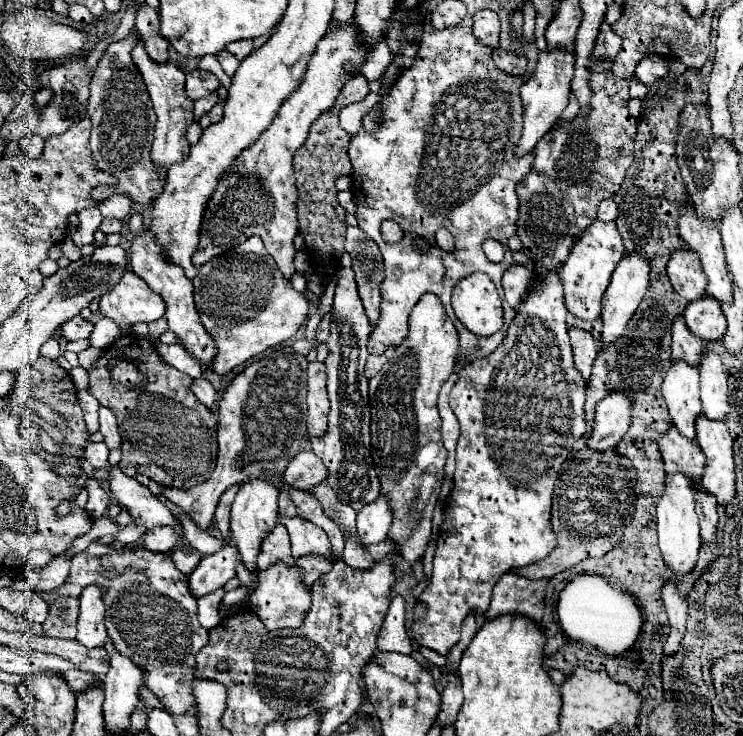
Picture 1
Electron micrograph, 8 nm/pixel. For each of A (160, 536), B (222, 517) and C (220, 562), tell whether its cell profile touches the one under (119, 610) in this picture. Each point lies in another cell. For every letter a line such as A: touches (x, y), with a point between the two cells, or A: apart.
A: touches (151, 550)
B: apart
C: touches (189, 588)

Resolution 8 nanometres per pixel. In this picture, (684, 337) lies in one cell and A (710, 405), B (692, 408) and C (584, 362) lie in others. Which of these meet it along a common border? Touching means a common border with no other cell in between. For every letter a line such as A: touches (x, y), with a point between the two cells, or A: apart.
A: touches (700, 357)
B: touches (686, 360)
C: apart

